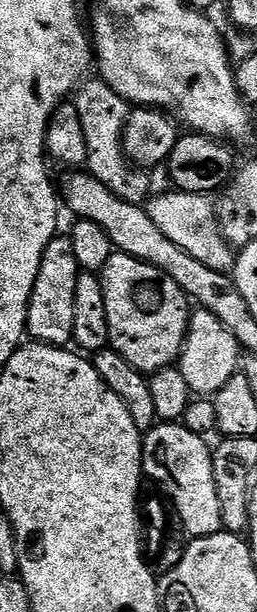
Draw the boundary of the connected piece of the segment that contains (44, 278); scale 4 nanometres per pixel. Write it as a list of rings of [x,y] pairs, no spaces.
[[[55,237],[45,248],[45,256],[41,256],[41,268],[37,272],[33,296],[27,309],[27,334],[34,341],[61,347],[66,347],[72,341],[73,295],[77,292],[80,273],[70,237]]]

